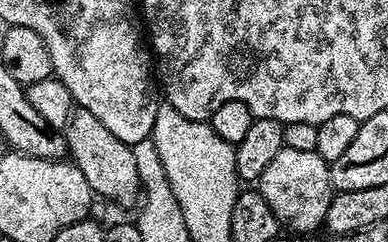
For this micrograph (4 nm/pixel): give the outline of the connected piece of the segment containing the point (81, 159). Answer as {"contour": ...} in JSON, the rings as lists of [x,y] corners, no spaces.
{"contour":[[[80,108],[73,109],[63,128],[63,133],[68,157],[73,165],[79,168],[79,172],[83,172],[83,177],[87,179],[87,184],[93,189],[93,193],[98,199],[106,198],[107,201],[114,202],[117,206],[129,206],[132,202],[134,205],[138,201],[141,185],[139,184],[139,172],[135,169],[135,156],[131,146],[128,146],[123,140],[119,140],[119,136],[112,134],[92,112]]]}

